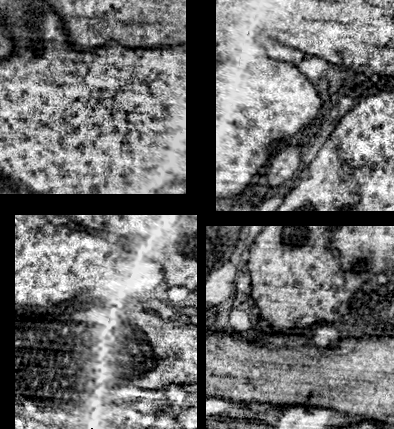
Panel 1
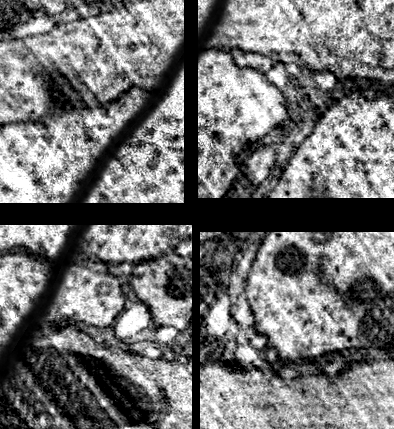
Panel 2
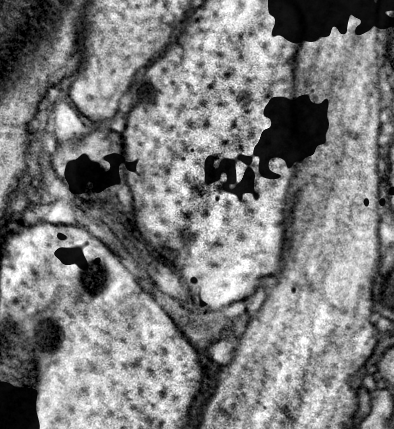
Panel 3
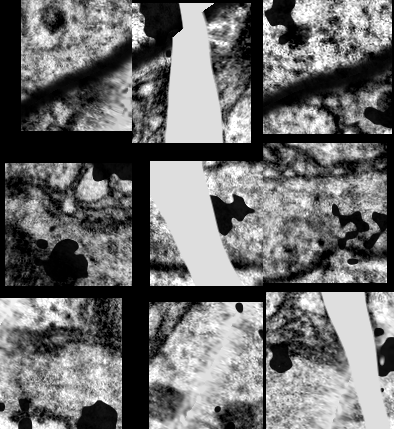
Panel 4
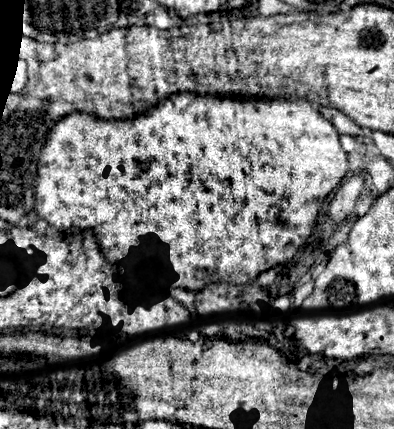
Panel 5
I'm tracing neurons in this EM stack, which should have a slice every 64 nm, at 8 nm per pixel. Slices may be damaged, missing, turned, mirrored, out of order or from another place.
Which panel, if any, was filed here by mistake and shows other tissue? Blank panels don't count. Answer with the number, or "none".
none

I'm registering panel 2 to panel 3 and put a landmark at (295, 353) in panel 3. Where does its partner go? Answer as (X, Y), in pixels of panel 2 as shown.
(300, 7)

